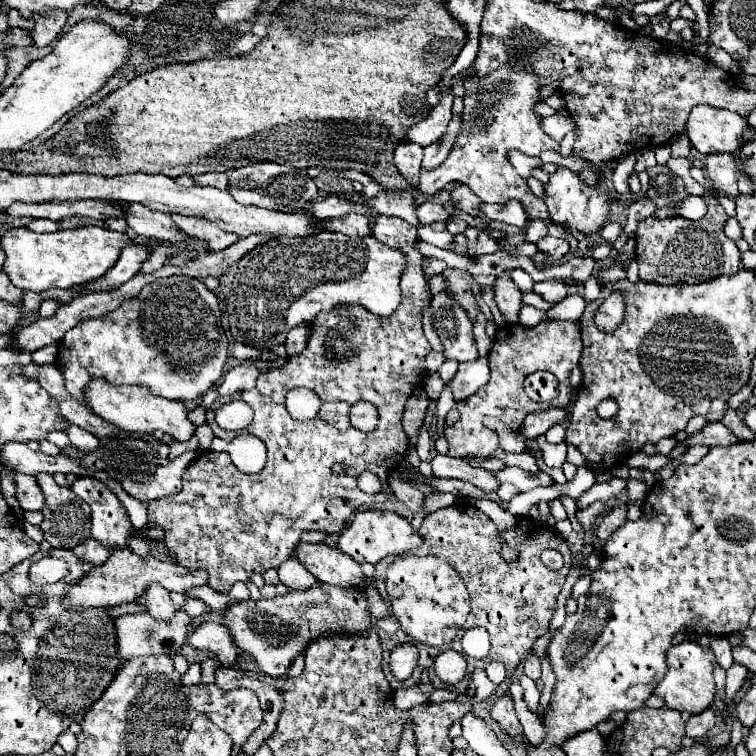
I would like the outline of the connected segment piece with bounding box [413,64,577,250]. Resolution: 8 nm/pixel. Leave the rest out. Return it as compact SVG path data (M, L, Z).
M501 64L491 72L491 76L467 76L463 80L465 94L465 110L463 110L463 128L459 132L459 138L455 140L447 160L435 168L435 170L421 170L421 182L413 186L415 190L423 194L435 194L439 192L447 182L459 180L465 182L483 202L493 202L493 204L507 204L509 200L517 200L523 204L525 214L527 214L527 224L525 230L531 226L535 220L543 220L547 224L547 234L565 238L571 248L577 248L577 240L571 240L565 236L565 232L553 224L547 212L547 204L537 198L529 186L527 180L517 174L513 164L509 162L507 152L509 150L519 150L527 156L541 156L545 150L559 152L561 144L553 140L543 128L541 128L541 116L535 112L535 106L543 102L539 98L539 76L527 68L525 64Z

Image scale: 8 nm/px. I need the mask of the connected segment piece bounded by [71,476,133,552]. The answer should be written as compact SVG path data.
M91 476L77 478L71 490L91 506L91 536L99 540L99 544L111 548L111 552L125 548L133 526L129 522L127 510L117 500L117 496Z

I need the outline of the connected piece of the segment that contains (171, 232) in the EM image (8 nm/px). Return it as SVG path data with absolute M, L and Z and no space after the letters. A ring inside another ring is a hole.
M133 204L133 210L127 206L123 208L123 218L127 220L129 228L137 236L147 236L147 238L157 238L165 242L179 242L181 240L181 230L175 226L169 214L163 212L151 212L143 204Z

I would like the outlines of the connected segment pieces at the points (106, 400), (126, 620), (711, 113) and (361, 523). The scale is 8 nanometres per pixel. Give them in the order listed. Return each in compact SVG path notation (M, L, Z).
M93 380L85 388L85 398L97 416L101 416L103 420L107 420L107 422L111 422L127 432L161 430L163 434L169 434L179 442L187 442L195 432L195 424L189 420L189 408L185 406L185 402L153 396L147 388L113 386L113 384L107 384L103 380Z
M143 612L143 614L125 614L121 618L115 620L115 648L117 648L117 658L133 658L133 656L143 656L143 654L173 654L179 650L179 646L185 642L187 638L187 628L189 628L191 618L183 612L177 612L175 618L171 622L159 622L155 620L151 614Z
M695 106L687 120L687 136L701 154L737 152L747 130L747 118L713 106Z
M371 508L371 510L359 512L353 518L353 522L341 532L337 548L343 554L355 558L359 564L363 564L363 562L377 564L385 556L403 554L403 552L407 552L407 550L417 548L419 544L423 544L423 538L411 528L411 524L407 522L407 518L399 516L397 512L389 512L389 510L375 510L375 508Z

